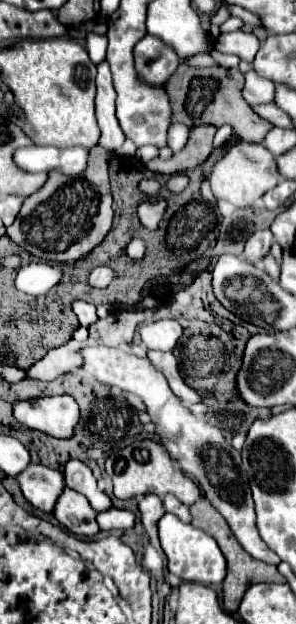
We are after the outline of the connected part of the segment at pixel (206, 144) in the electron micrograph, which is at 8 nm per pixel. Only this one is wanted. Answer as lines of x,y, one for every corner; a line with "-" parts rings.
210,124
196,126
188,144
184,146
184,150
174,154
170,160
162,160
162,158
150,160
146,164
146,168
160,172
160,174
178,174
178,172
196,168
210,156
214,134
216,134
216,128

